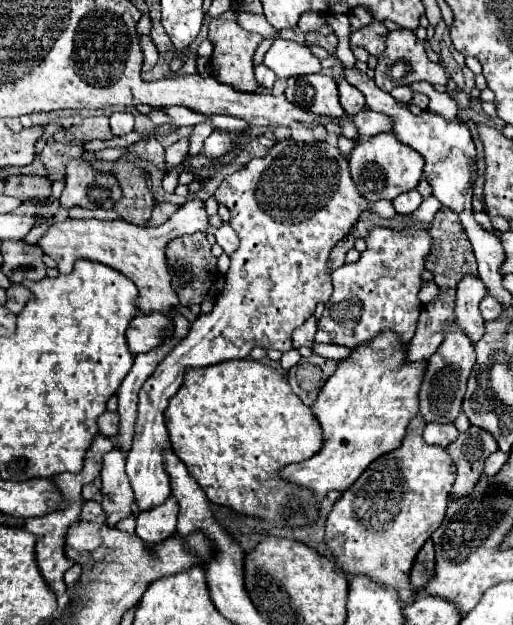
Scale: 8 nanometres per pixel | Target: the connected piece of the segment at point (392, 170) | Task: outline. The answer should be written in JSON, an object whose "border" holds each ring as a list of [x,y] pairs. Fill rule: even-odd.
{"border":[[[384,132],[380,136],[372,136],[364,142],[358,142],[350,154],[352,180],[358,186],[360,194],[370,202],[376,202],[380,198],[394,200],[398,194],[416,188],[422,178],[422,168],[424,158],[414,148],[400,144],[394,132]]]}

